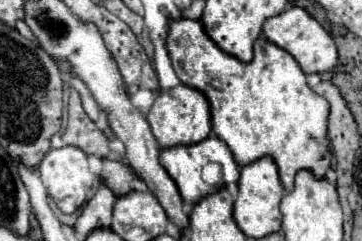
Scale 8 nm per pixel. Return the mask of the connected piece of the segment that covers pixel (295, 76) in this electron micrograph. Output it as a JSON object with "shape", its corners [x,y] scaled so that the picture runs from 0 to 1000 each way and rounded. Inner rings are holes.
{"shape":[[[494,75],[461,91],[461,216],[494,332],[566,382],[583,432],[588,548],[627,589],[660,689],[721,647],[749,647],[771,697],[787,788],[809,788],[809,739],[831,697],[854,697],[892,739],[914,697],[903,631],[909,432],[870,390],[843,332],[820,249],[782,199],[715,149],[693,257],[666,257],[616,216],[566,133],[555,83]]]}

